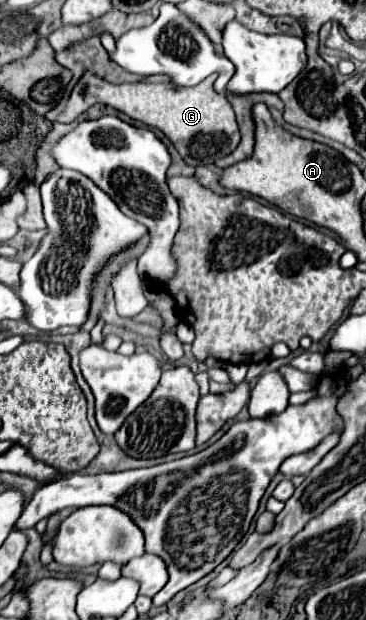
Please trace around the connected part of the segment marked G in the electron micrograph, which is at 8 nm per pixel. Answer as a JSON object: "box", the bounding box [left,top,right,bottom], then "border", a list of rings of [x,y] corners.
{"box":[58,71,240,165],"border":[[[84,71],[84,75],[74,85],[66,109],[58,115],[60,123],[72,123],[80,113],[96,103],[110,105],[134,121],[142,121],[148,127],[160,129],[178,149],[182,159],[192,165],[212,165],[216,159],[230,155],[238,143],[240,133],[234,117],[234,109],[224,95],[218,95],[212,89],[216,75],[206,77],[202,83],[194,87],[178,87],[174,83],[122,83],[114,85],[92,71]]]}

